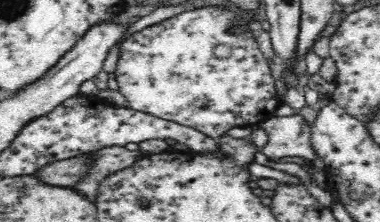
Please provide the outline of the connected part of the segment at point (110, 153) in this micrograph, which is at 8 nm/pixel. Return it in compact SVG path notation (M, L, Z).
M120 144L107 145L104 148L84 152L82 159L86 163L86 171L76 182L76 192L82 194L82 198L96 204L102 182L117 172L128 170L144 157L145 154L142 151L128 150Z

